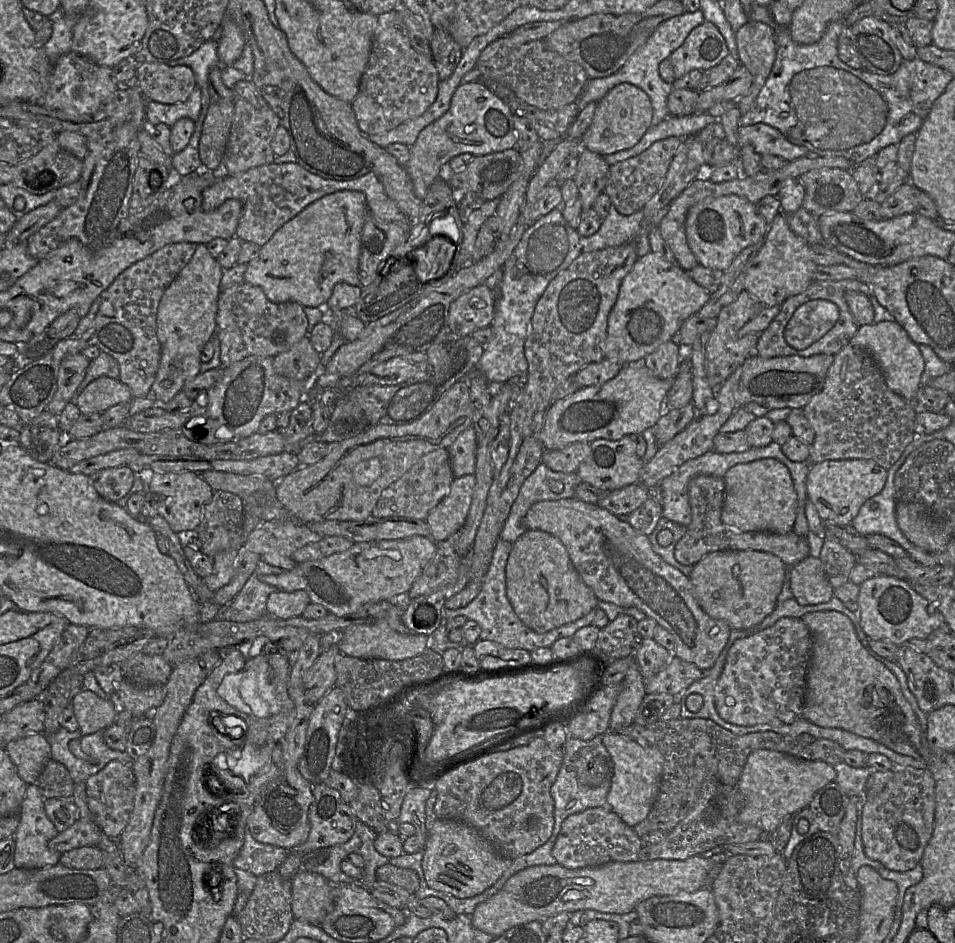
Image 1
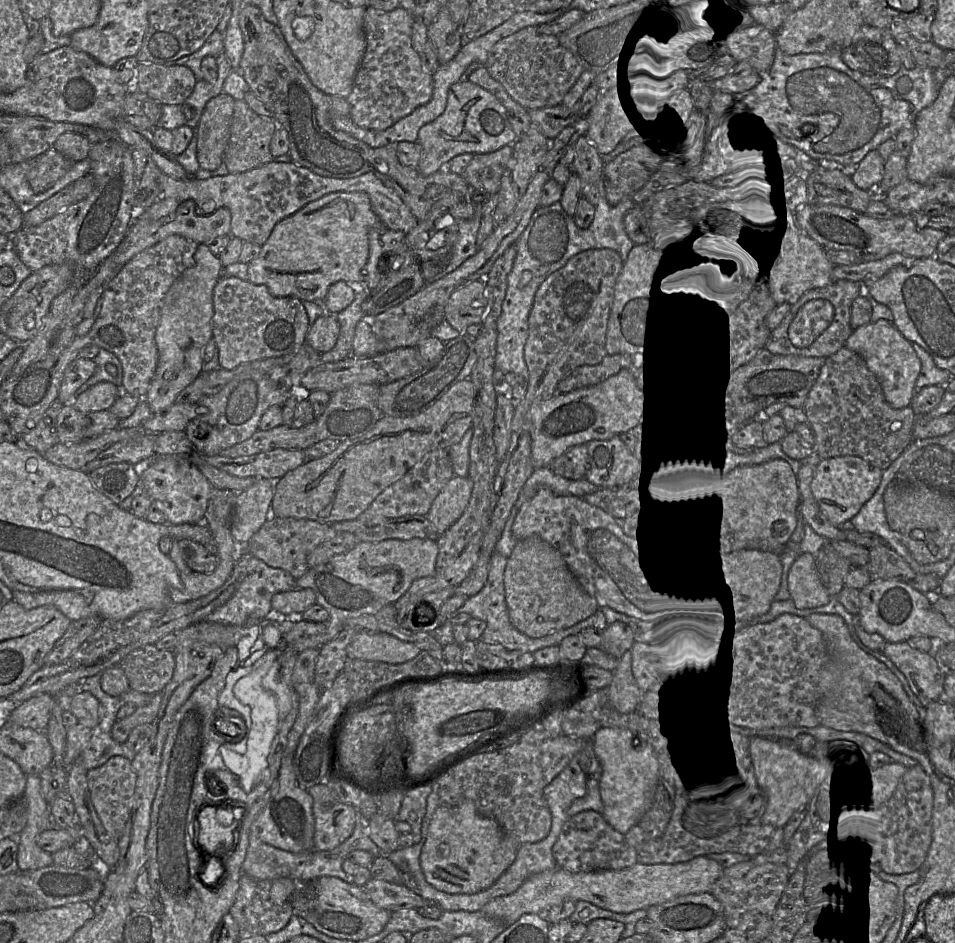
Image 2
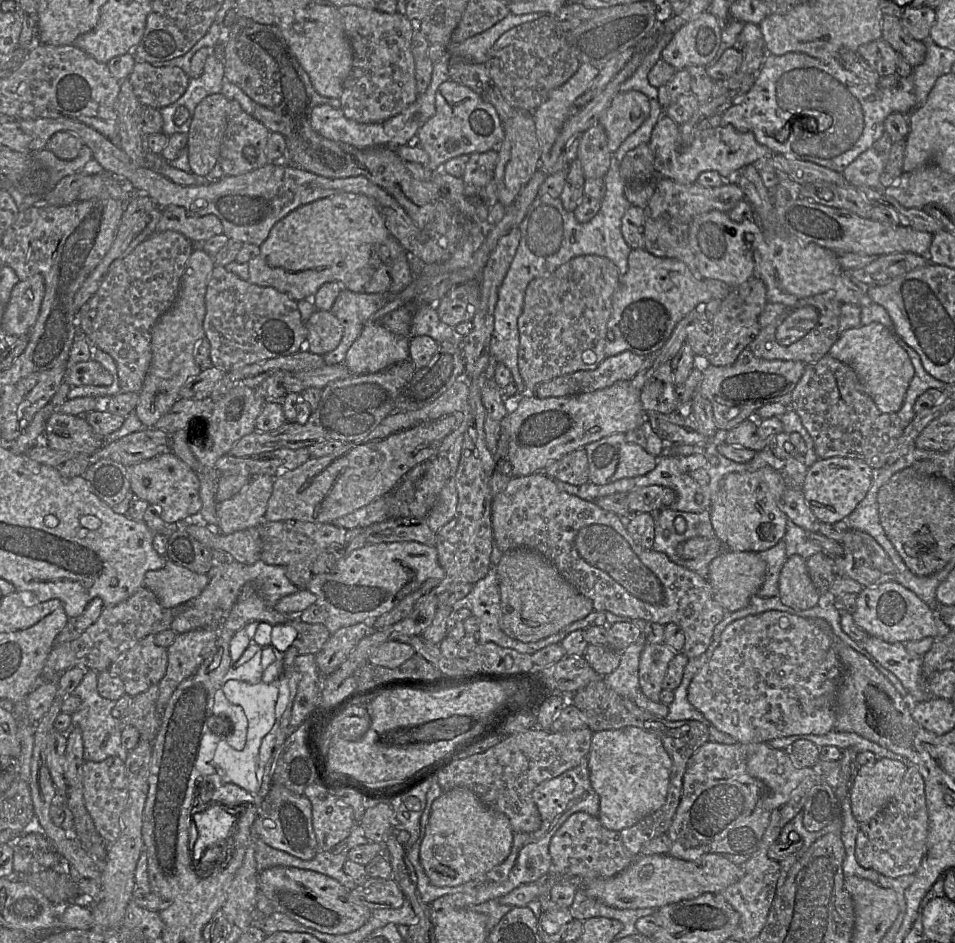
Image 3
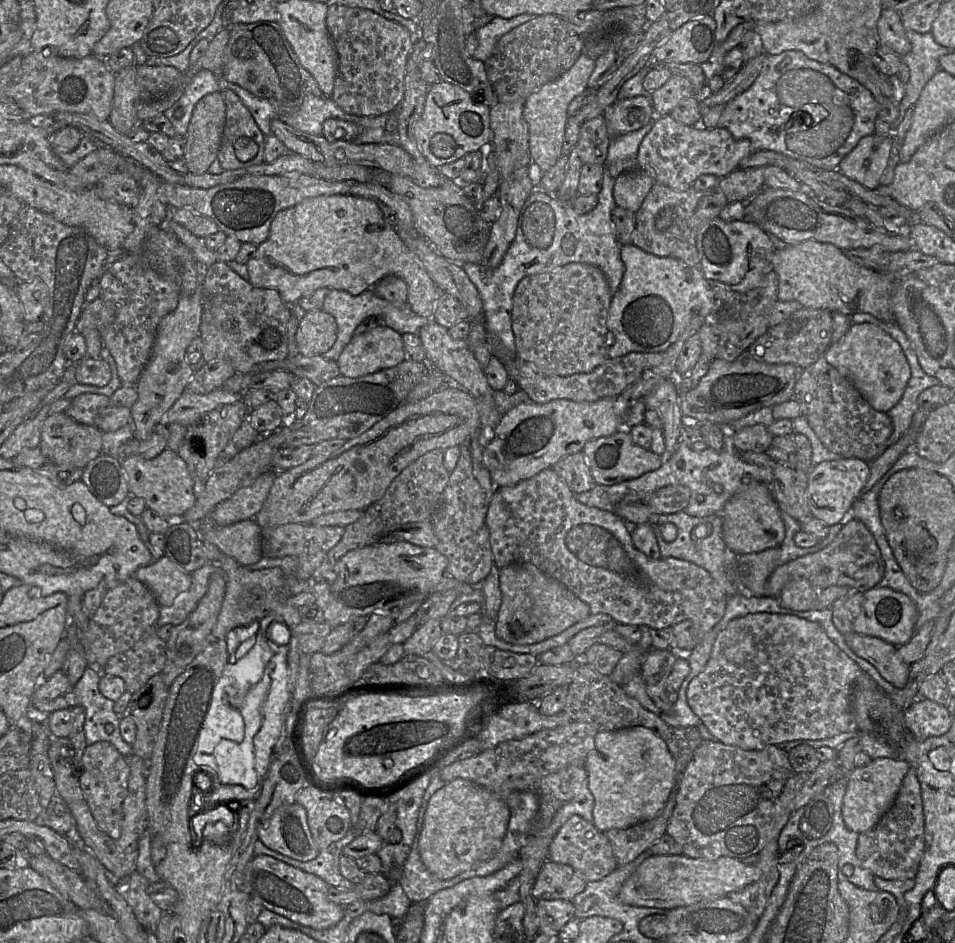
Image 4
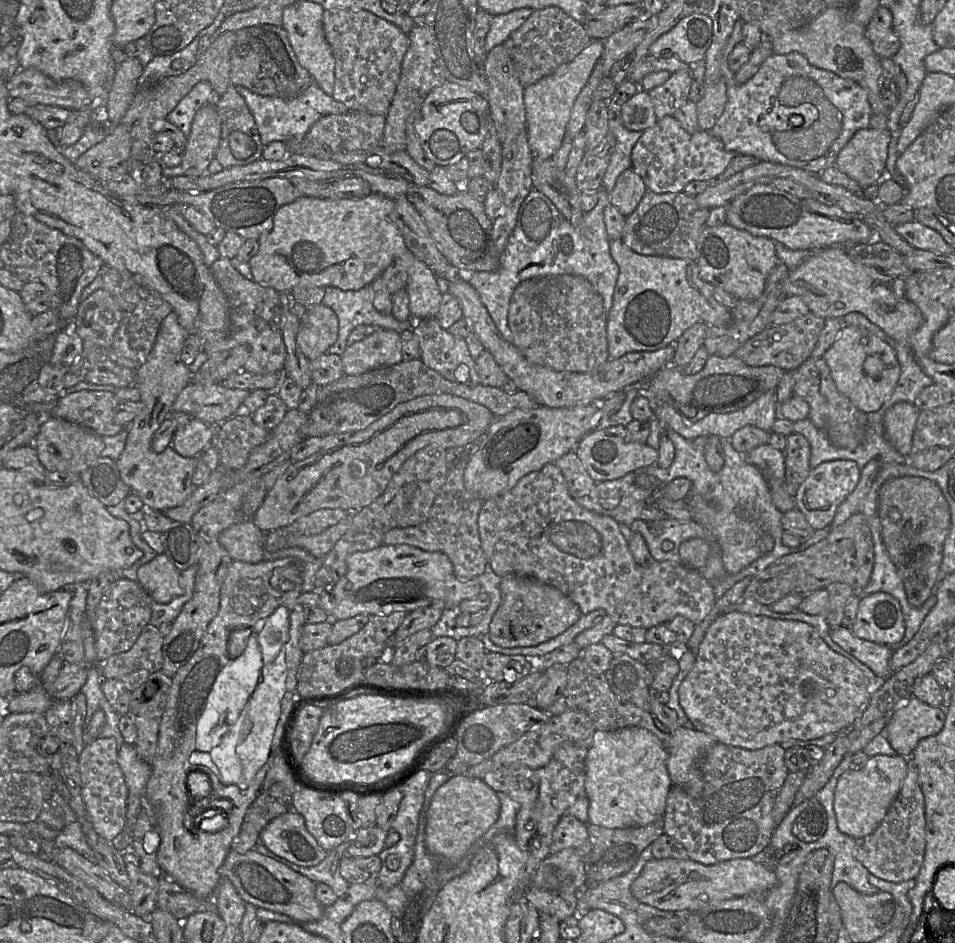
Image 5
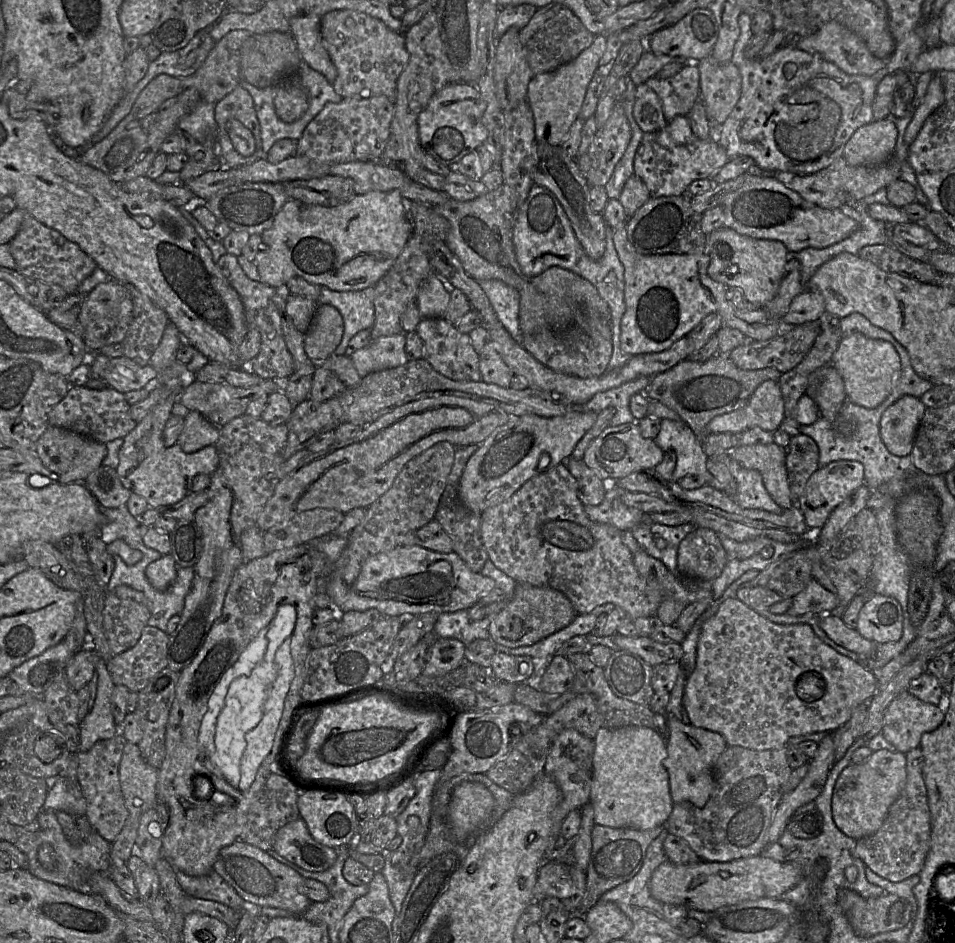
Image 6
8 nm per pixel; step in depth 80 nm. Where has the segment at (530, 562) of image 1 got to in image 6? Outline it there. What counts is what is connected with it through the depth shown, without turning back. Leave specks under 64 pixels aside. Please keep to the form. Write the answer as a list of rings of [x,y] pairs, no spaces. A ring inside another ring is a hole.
[[[518,583],[507,605],[492,617],[489,640],[508,648],[532,645],[569,625],[576,614],[571,602],[560,592]]]

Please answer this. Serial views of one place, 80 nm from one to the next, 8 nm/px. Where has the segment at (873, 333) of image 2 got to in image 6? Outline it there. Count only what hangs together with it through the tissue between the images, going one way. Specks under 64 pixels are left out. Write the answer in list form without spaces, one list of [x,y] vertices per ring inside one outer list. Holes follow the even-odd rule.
[[[843,334],[839,337],[830,364],[839,373],[846,401],[862,407],[874,407],[885,396],[898,369],[895,351],[881,340],[869,339],[861,334]]]

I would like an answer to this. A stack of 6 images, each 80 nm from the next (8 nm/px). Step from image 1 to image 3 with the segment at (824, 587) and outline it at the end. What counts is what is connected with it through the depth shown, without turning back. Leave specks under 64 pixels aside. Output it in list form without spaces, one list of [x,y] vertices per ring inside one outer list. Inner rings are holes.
[[[799,555],[787,558],[779,578],[781,602],[795,610],[808,610],[823,601],[807,569],[807,561]]]

